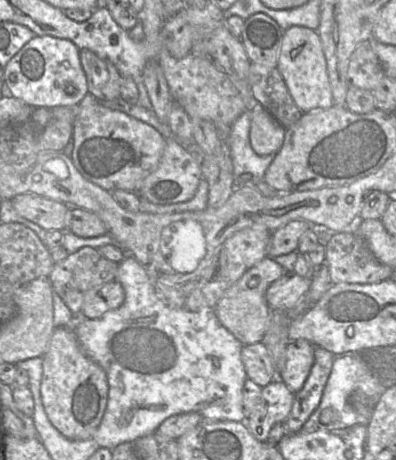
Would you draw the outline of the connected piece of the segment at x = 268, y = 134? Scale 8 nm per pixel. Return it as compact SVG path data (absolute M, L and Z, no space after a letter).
M250 105L252 120L250 125L250 144L259 156L276 154L283 145L286 128L281 125L262 105Z

